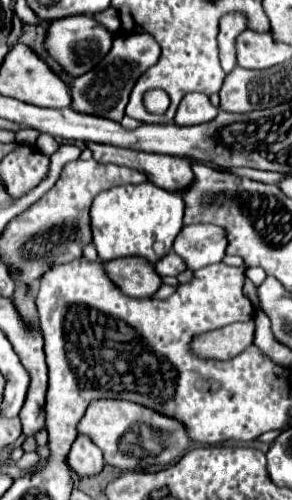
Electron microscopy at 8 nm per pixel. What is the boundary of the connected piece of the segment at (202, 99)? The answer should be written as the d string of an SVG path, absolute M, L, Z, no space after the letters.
M189 92L183 96L177 108L175 122L179 126L193 126L197 122L209 122L209 118L215 118L217 112L219 110L209 102L209 96L201 92Z

